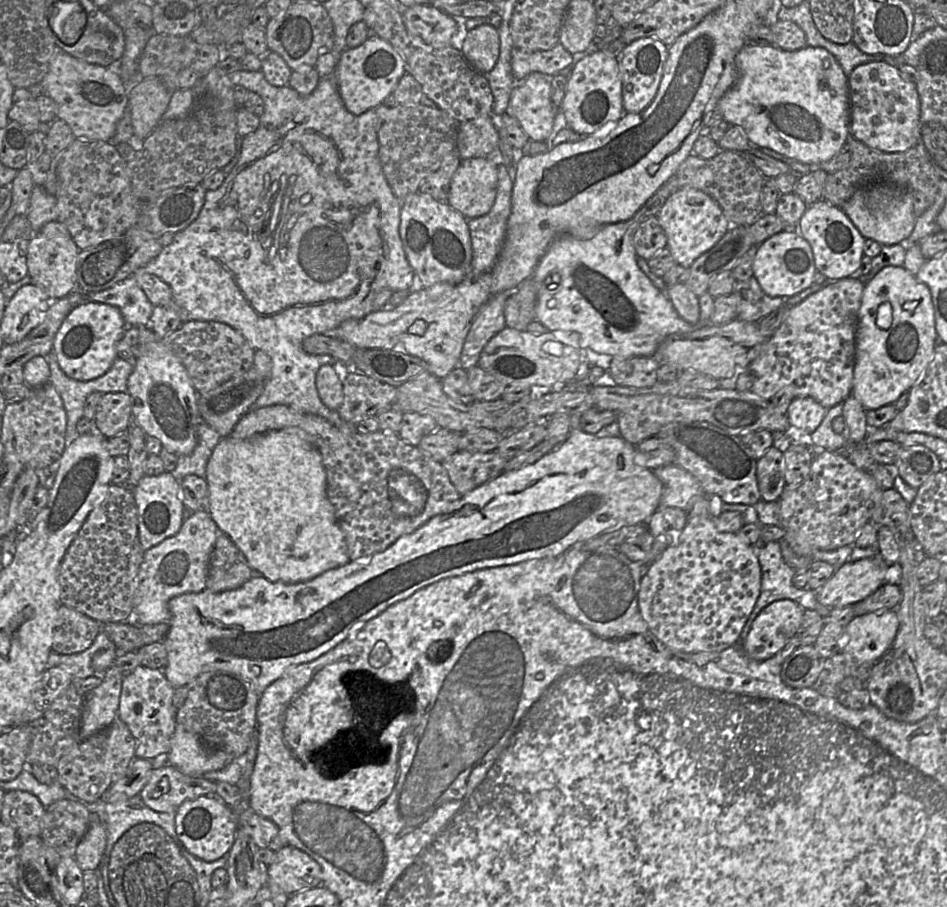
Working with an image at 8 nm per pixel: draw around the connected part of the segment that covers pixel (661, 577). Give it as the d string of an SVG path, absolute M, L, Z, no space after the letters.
M697 516L688 521L681 533L662 555L647 565L639 591L639 610L651 632L670 648L683 652L722 651L733 645L739 638L761 592L762 572L753 546L743 542L737 533L717 530L711 516Z

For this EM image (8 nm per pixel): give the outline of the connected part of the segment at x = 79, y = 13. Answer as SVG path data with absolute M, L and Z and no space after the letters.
M57 1L51 7L49 26L53 33L67 45L72 45L79 40L86 22L86 12L78 2Z

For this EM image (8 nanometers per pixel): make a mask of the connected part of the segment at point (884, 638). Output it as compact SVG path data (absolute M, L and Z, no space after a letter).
M896 609L855 616L844 627L841 652L860 664L874 664L889 650L898 628Z

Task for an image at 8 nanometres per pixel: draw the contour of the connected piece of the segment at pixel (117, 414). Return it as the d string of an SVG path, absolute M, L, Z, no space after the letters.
M107 392L102 395L93 422L106 438L127 432L132 422L132 400L129 393Z

